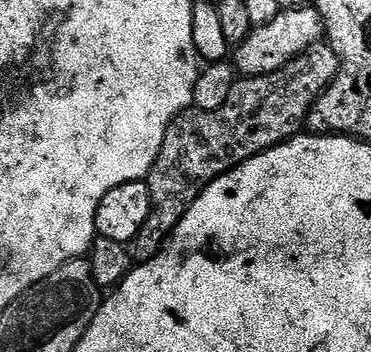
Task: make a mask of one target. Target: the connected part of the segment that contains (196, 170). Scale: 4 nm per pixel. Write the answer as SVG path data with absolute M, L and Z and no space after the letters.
M328 45L311 47L306 54L293 59L276 73L239 78L232 85L232 93L228 93L228 101L220 109L215 111L191 109L174 118L164 137L164 145L160 145L160 153L144 180L150 186L152 211L148 221L144 221L144 229L134 239L133 258L138 263L147 263L152 257L156 257L174 234L176 225L182 220L186 210L213 179L219 179L239 163L248 161L252 156L264 153L299 134L303 130L312 105L330 88L337 72L338 55L331 47Z

